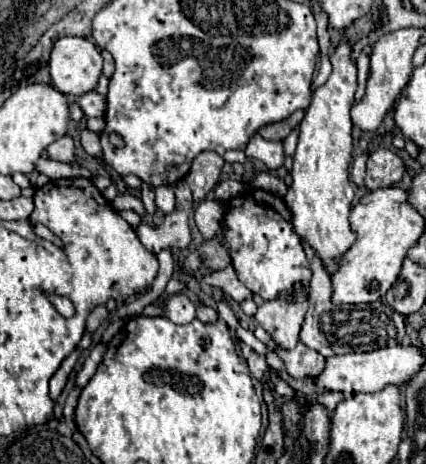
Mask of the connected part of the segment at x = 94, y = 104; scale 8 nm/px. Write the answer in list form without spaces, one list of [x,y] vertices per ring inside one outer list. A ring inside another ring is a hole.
[[[88,91],[86,95],[78,97],[78,103],[86,117],[102,117],[102,111],[106,109],[106,99],[98,91]]]

